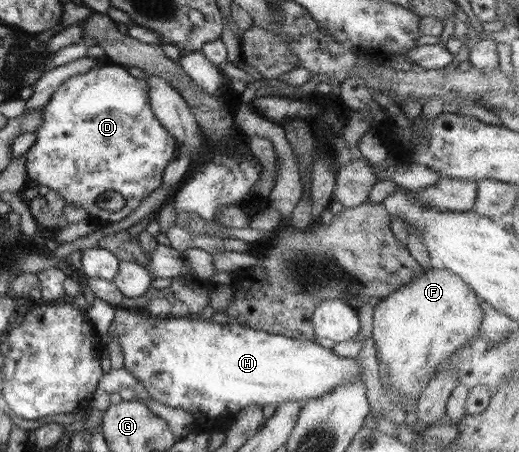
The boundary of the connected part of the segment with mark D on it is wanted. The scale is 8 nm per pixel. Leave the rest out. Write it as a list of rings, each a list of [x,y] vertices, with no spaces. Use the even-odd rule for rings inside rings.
[[[118,64],[71,76],[43,106],[43,121],[34,133],[36,141],[25,156],[28,180],[56,190],[65,204],[82,206],[91,219],[113,223],[129,217],[151,192],[160,188],[166,167],[178,157],[176,139],[152,112],[148,89],[146,80],[130,75],[128,68]],[[109,190],[119,192],[126,201],[119,212],[108,212],[97,205],[99,196]]]

